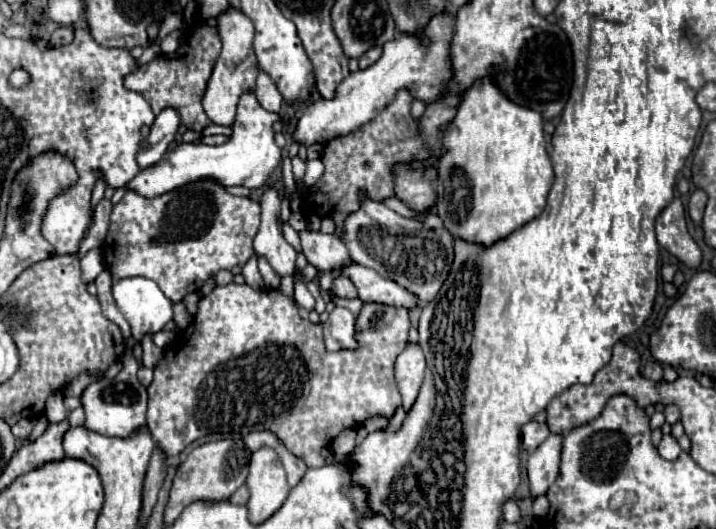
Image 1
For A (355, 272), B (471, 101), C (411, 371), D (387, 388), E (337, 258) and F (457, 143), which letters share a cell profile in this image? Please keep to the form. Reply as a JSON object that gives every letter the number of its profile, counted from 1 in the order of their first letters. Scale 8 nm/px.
{"A":1,"B":2,"C":3,"D":4,"E":5,"F":2}

